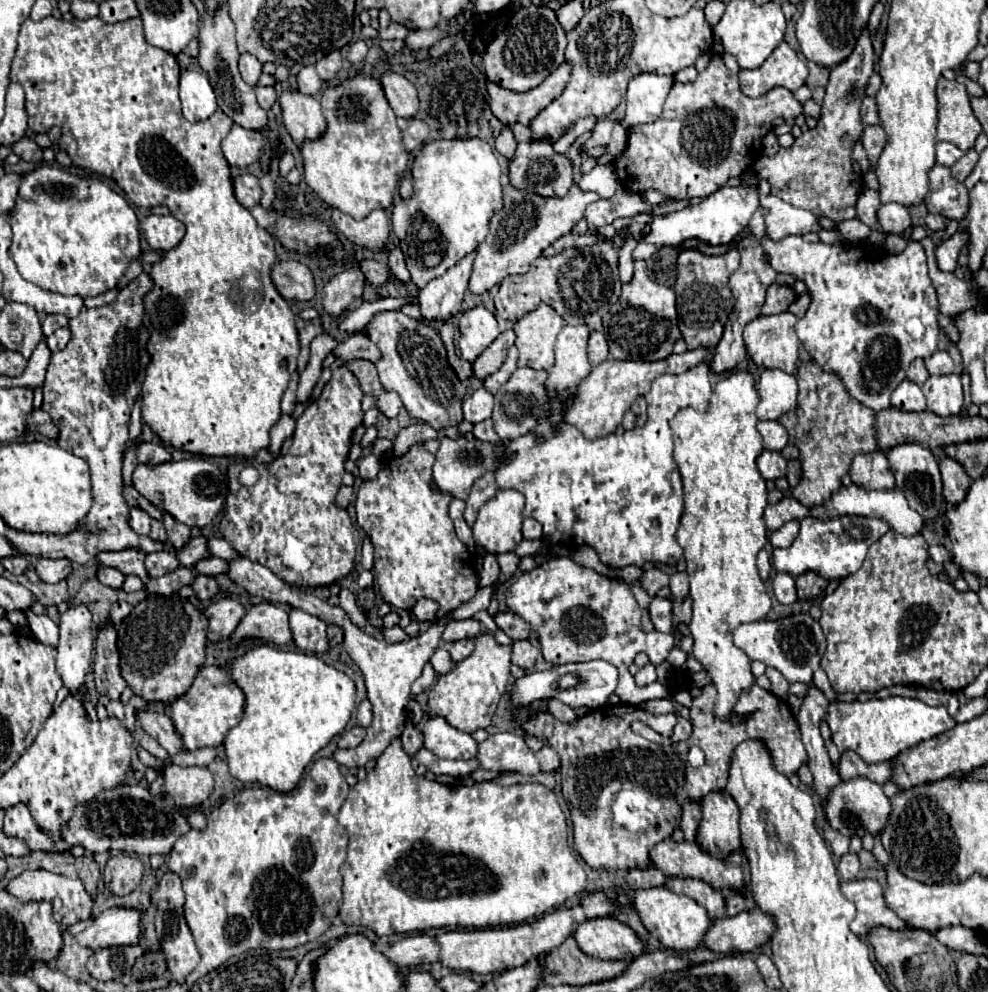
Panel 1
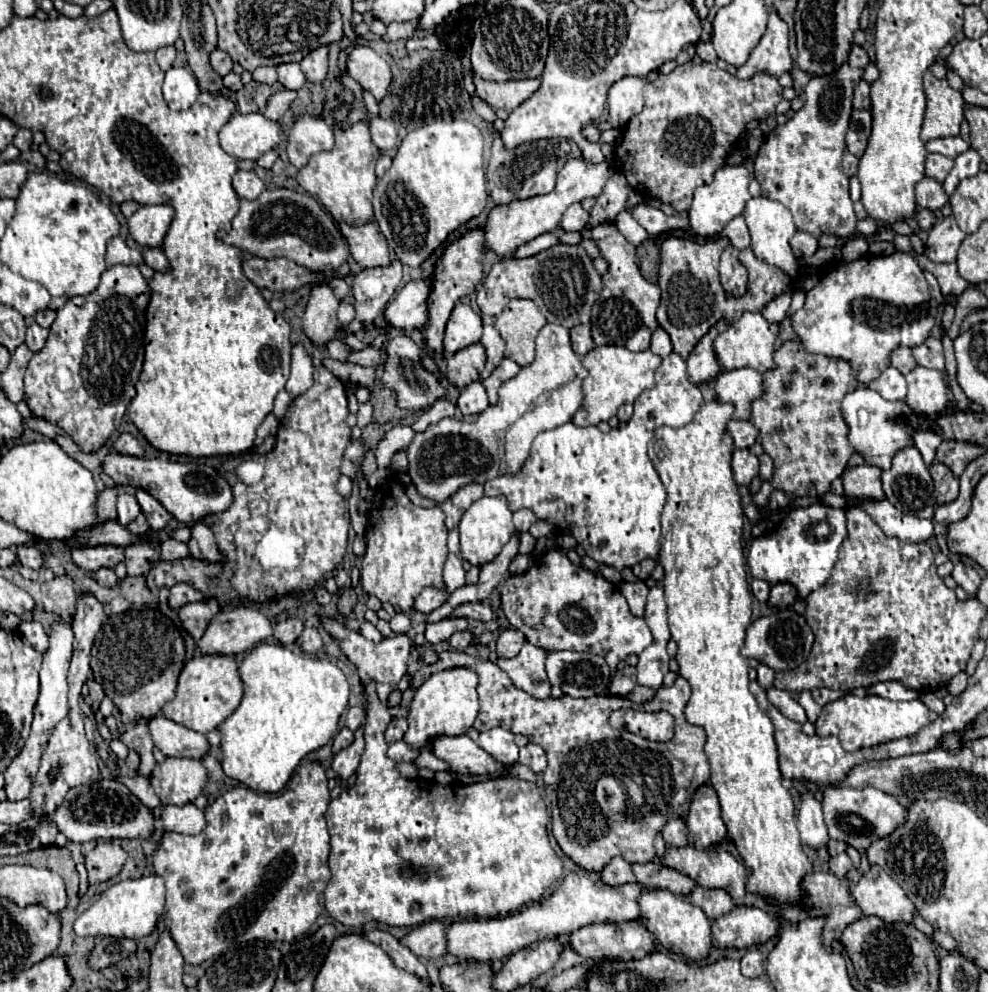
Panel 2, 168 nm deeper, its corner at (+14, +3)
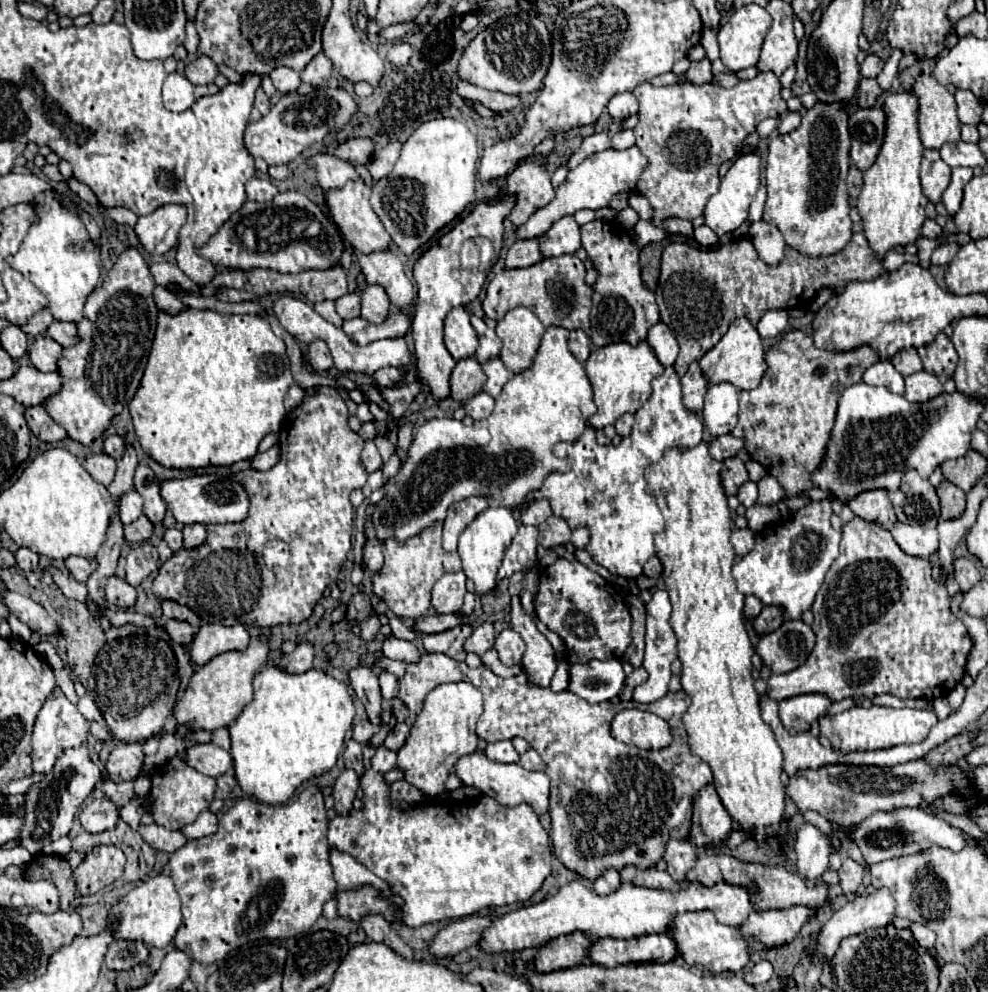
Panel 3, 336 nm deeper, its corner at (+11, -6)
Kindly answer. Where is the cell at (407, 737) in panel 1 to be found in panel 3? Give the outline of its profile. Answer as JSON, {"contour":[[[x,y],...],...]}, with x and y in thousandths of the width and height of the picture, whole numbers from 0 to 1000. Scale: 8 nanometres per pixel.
{"contour":[[[402,729],[398,735],[396,735],[396,739],[392,741],[392,745],[390,745],[390,753],[394,755],[394,757],[404,757],[406,753],[408,753],[408,749],[412,747],[412,743],[414,743],[414,731],[412,729]]]}

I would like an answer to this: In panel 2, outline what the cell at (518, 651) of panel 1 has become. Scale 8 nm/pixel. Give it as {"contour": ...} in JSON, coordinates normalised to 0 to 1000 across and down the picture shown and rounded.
{"contour":[[[514,633],[514,635],[508,635],[504,647],[502,647],[502,659],[506,663],[520,663],[528,649],[530,649],[530,639],[526,635],[520,635],[520,633]]]}

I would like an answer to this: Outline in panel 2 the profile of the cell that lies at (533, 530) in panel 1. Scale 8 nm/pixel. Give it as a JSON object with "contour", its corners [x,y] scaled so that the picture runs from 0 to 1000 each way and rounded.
{"contour":[[[528,512],[528,514],[522,514],[522,516],[520,516],[520,530],[522,530],[524,536],[534,536],[534,532],[536,532],[543,524],[545,524],[545,522],[543,522],[543,518],[540,518],[538,514]]]}

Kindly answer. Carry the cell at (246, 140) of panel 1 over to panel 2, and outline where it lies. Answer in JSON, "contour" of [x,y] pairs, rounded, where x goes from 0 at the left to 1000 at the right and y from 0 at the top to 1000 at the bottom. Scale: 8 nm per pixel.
{"contour":[[[237,115],[223,131],[225,149],[243,161],[261,161],[285,143],[285,127],[267,115]]]}

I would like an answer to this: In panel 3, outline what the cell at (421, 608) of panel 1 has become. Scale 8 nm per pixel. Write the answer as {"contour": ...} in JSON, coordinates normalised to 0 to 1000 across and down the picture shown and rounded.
{"contour":[[[452,578],[440,588],[436,596],[436,610],[442,618],[463,618],[469,610],[471,598],[471,578]]]}

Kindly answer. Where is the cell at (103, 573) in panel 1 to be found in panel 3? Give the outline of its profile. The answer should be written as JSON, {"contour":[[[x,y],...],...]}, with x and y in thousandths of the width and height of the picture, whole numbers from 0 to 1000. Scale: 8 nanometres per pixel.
{"contour":[[[116,580],[108,586],[106,598],[108,598],[108,608],[114,608],[122,614],[131,614],[133,610],[137,610],[137,604],[139,604],[137,592],[133,592],[127,584],[120,584]]]}

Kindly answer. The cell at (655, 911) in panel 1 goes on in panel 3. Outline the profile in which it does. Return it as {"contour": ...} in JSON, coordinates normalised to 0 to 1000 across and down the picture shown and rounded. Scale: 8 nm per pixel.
{"contour":[[[720,918],[683,922],[677,930],[677,939],[681,949],[685,951],[687,963],[695,973],[714,975],[714,979],[718,981],[732,981],[732,979],[750,979],[758,971],[758,957],[756,951],[750,947],[748,936],[726,930]]]}

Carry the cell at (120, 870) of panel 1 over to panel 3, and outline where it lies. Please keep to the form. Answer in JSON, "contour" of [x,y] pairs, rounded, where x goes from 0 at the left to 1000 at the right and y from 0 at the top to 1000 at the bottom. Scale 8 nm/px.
{"contour":[[[102,852],[96,854],[74,878],[74,886],[82,902],[94,902],[100,896],[112,892],[116,886],[124,882],[127,876],[127,862],[116,852]]]}

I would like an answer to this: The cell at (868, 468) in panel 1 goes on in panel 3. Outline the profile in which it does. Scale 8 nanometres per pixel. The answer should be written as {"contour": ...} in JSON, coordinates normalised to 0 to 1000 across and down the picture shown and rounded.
{"contour":[[[882,493],[882,495],[871,495],[867,501],[863,501],[859,507],[861,515],[876,523],[876,525],[884,525],[884,527],[892,527],[892,531],[902,533],[904,527],[908,525],[904,509],[900,507],[898,495],[896,493]]]}

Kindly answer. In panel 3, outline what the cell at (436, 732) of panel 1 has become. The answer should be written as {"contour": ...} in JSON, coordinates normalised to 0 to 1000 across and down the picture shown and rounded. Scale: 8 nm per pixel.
{"contour":[[[479,757],[475,761],[469,761],[461,769],[461,781],[471,791],[487,795],[489,801],[503,805],[507,811],[521,814],[525,809],[535,809],[544,818],[544,822],[548,822],[556,816],[556,783],[550,777],[533,777],[525,769],[509,771],[509,769],[493,765],[493,761],[489,757]]]}

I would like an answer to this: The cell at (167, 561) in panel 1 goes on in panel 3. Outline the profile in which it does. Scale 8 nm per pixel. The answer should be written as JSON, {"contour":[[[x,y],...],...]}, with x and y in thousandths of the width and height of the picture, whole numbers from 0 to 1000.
{"contour":[[[151,547],[137,549],[129,559],[129,570],[127,570],[129,582],[127,584],[131,590],[139,592],[147,582],[157,578],[161,572],[163,572],[163,566],[161,566],[159,553],[155,549],[151,549]]]}

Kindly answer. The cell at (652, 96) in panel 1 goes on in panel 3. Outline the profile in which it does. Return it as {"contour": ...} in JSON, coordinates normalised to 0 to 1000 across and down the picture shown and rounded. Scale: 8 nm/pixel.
{"contour":[[[637,92],[633,94],[624,94],[620,96],[620,100],[614,104],[614,112],[618,118],[624,118],[624,120],[633,120],[637,116],[643,116],[647,112],[647,104],[645,104],[645,98]]]}

